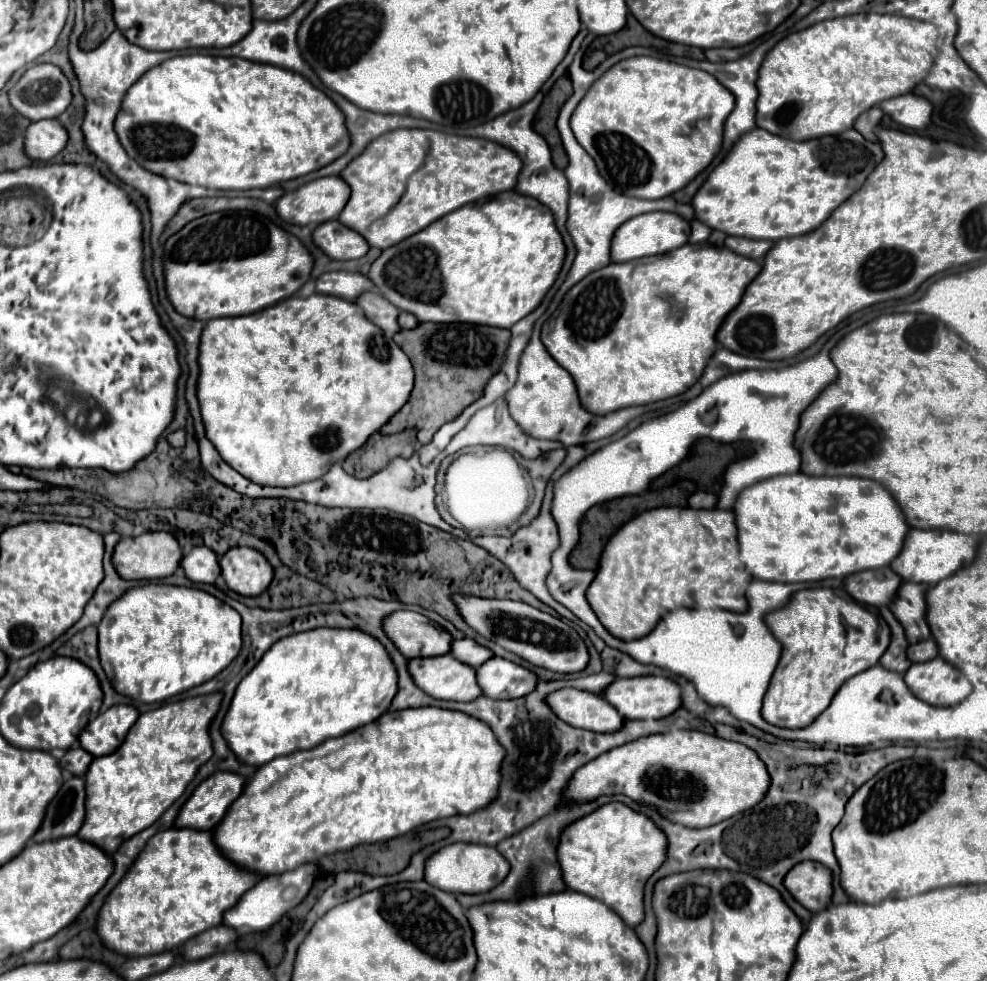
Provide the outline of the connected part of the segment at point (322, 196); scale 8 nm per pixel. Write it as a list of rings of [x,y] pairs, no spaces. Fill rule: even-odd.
[[[339,176],[317,178],[295,192],[283,194],[275,210],[287,224],[307,226],[335,220],[349,200],[349,186]]]

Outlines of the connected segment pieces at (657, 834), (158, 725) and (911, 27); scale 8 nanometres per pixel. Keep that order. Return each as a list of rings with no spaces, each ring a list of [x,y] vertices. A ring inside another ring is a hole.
[[[609,802],[565,826],[557,860],[567,888],[607,902],[627,926],[635,928],[643,920],[643,886],[665,860],[665,834],[643,814],[621,802]]]
[[[217,694],[195,696],[149,710],[139,716],[125,742],[113,754],[95,758],[85,774],[87,814],[77,838],[99,846],[107,854],[115,854],[125,840],[159,820],[185,792],[199,766],[211,758],[209,724],[219,710],[219,702]]]
[[[853,14],[817,22],[789,34],[767,52],[757,78],[757,126],[789,140],[811,140],[845,132],[871,106],[907,94],[923,82],[935,54],[937,28],[921,20],[895,14]]]

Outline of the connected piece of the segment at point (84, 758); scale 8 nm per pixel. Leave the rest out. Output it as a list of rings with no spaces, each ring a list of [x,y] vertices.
[[[69,748],[65,752],[65,756],[59,760],[59,768],[73,776],[83,776],[91,760],[93,760],[93,756],[89,752],[85,752],[83,748]]]

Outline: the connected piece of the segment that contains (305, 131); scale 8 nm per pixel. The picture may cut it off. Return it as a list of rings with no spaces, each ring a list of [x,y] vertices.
[[[203,54],[173,56],[165,62],[161,62],[159,66],[153,66],[147,74],[143,74],[127,90],[127,94],[121,102],[121,110],[115,118],[115,134],[121,142],[121,146],[125,148],[125,152],[129,154],[129,158],[133,158],[141,168],[145,168],[157,176],[163,176],[167,180],[197,184],[197,186],[215,188],[215,190],[251,190],[251,188],[277,186],[279,182],[305,176],[305,174],[333,162],[333,158],[339,158],[349,148],[349,138],[347,138],[347,146],[345,146],[347,130],[345,130],[345,122],[341,118],[341,110],[337,110],[337,106],[331,102],[331,98],[325,96],[321,90],[313,88],[303,76],[297,76],[295,72],[283,70],[279,66],[259,64],[259,62],[251,62],[251,60],[243,60],[243,58],[223,58],[223,56],[203,56]]]

